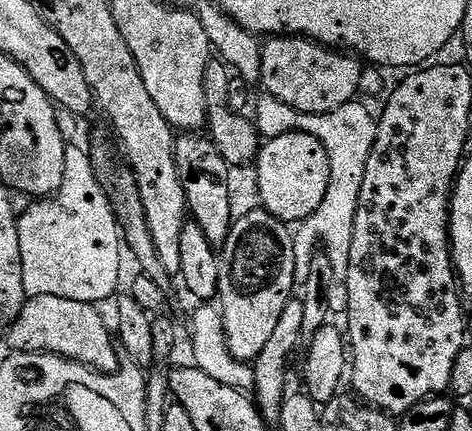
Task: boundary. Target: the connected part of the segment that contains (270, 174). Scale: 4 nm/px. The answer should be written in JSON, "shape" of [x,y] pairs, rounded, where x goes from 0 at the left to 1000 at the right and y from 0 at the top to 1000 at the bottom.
{"shape":[[[619,306],[614,311],[585,309],[581,320],[568,320],[555,332],[540,404],[549,411],[549,459],[555,485],[570,490],[581,506],[591,506],[610,520],[633,520],[672,492],[680,464],[689,464],[689,445],[697,436],[697,362],[689,341],[669,320],[653,311]]]}

